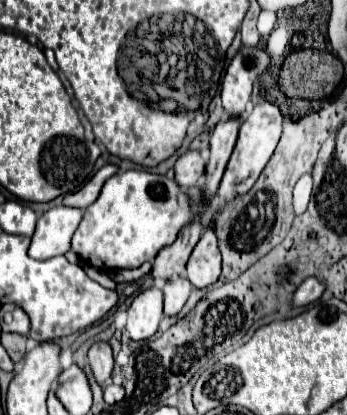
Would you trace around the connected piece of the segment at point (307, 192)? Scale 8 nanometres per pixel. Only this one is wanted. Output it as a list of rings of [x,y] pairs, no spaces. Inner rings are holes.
[[[303,174],[299,178],[299,182],[295,184],[295,190],[293,190],[295,214],[303,214],[307,210],[307,204],[309,204],[309,198],[311,198],[311,186],[313,186],[311,174]]]

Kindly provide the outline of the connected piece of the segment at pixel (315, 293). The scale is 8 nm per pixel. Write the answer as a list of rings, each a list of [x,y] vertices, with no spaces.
[[[307,278],[307,280],[297,288],[297,292],[293,294],[291,306],[307,306],[307,304],[319,300],[321,294],[323,294],[323,290],[325,290],[325,286],[323,286],[321,280],[317,280],[317,278]]]

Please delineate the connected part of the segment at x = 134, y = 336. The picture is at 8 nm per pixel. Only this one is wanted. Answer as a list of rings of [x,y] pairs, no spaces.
[[[149,288],[141,292],[131,308],[127,310],[127,334],[131,340],[147,340],[157,332],[157,326],[163,318],[163,292],[159,288]]]

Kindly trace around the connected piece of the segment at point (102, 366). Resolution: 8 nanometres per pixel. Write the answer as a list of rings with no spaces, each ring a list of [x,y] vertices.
[[[95,342],[89,348],[89,366],[93,370],[97,384],[103,386],[103,382],[113,372],[113,354],[111,354],[111,346],[107,342]]]

